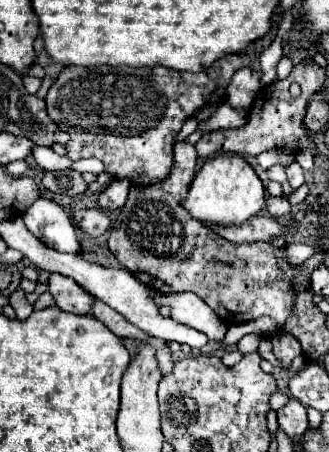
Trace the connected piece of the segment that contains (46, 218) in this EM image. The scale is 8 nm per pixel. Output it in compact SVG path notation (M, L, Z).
M39 197L33 205L23 213L23 221L27 229L45 241L51 249L61 253L81 253L81 245L77 241L77 231L61 205L57 205L49 197Z

